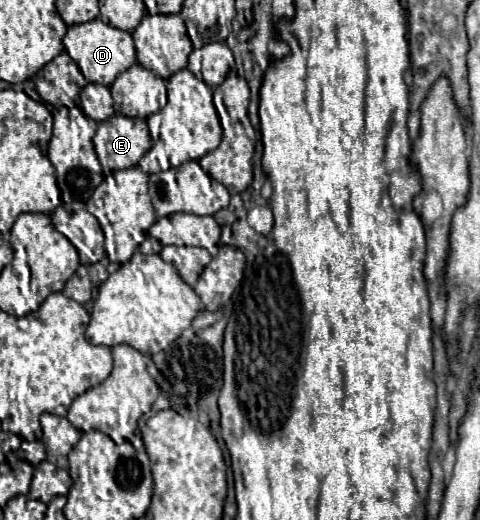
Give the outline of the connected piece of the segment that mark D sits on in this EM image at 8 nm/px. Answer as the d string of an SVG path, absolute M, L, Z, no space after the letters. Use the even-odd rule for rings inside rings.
M101 19L69 27L67 35L63 39L63 45L65 45L65 51L69 53L69 57L79 65L81 73L85 75L85 79L89 83L99 83L99 85L109 87L119 73L123 73L125 69L129 69L131 65L137 63L131 33L115 29L107 23L103 23Z

